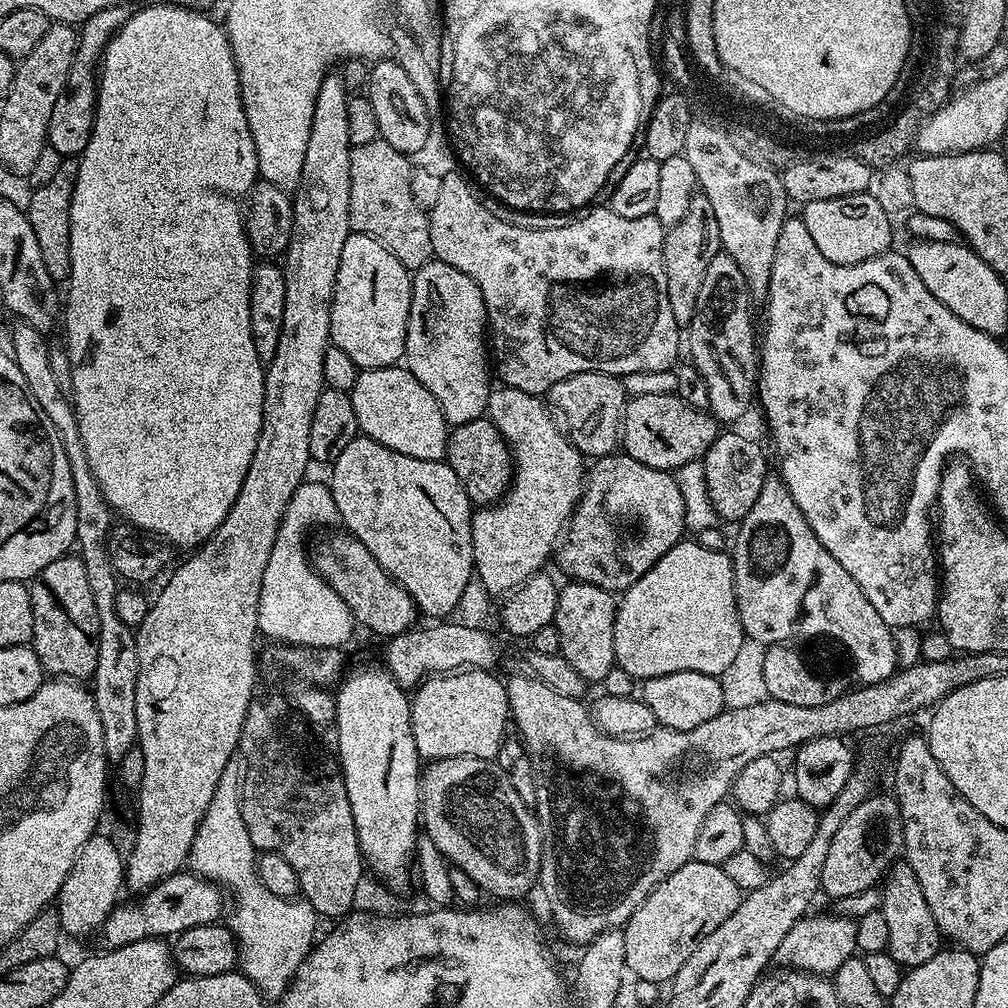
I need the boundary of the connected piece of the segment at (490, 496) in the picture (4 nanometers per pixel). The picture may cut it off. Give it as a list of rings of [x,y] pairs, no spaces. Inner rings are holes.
[[[487,418],[457,424],[449,431],[446,463],[458,474],[468,497],[480,506],[487,506],[494,498],[503,496],[512,483],[512,454],[508,443]]]

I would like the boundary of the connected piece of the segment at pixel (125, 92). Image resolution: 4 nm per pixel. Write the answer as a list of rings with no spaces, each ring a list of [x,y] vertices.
[[[168,2],[168,4],[152,4],[152,5],[150,5],[150,6],[149,6],[149,8],[144,8],[144,7],[141,7],[141,8],[140,8],[140,9],[139,9],[139,10],[138,10],[138,11],[136,11],[136,12],[135,12],[135,14],[134,14],[134,15],[133,15],[133,16],[132,16],[132,17],[131,17],[131,18],[129,18],[129,21],[128,21],[128,22],[126,22],[126,24],[125,24],[125,25],[122,25],[122,27],[121,27],[121,28],[120,28],[120,29],[118,29],[118,31],[117,31],[117,32],[116,32],[116,33],[114,33],[114,34],[113,34],[113,35],[112,35],[112,40],[111,40],[111,41],[109,41],[109,43],[108,43],[108,44],[107,44],[107,46],[106,46],[106,47],[105,47],[105,48],[104,48],[104,52],[103,52],[103,57],[102,57],[102,63],[101,63],[101,64],[100,64],[100,65],[99,65],[99,68],[98,68],[98,79],[99,79],[99,92],[98,92],[98,94],[97,94],[97,104],[96,104],[96,117],[95,117],[95,118],[94,118],[94,120],[93,120],[93,128],[92,128],[92,137],[91,137],[91,138],[90,138],[90,139],[89,139],[89,144],[88,144],[88,145],[87,145],[87,146],[86,146],[86,148],[85,148],[85,150],[84,150],[84,152],[83,152],[83,153],[81,153],[81,154],[80,154],[80,155],[79,155],[79,157],[78,157],[78,159],[79,159],[79,162],[80,162],[80,169],[79,169],[79,170],[78,170],[78,178],[77,178],[77,179],[76,179],[76,185],[75,185],[75,186],[74,186],[74,198],[73,198],[73,199],[72,199],[72,201],[71,201],[71,202],[70,202],[70,266],[71,266],[71,267],[72,267],[72,269],[71,269],[71,270],[70,270],[70,274],[69,274],[69,275],[68,275],[68,278],[67,278],[67,281],[66,281],[66,287],[68,287],[68,296],[67,296],[67,292],[66,292],[66,299],[65,299],[65,300],[64,300],[64,301],[63,301],[63,304],[62,304],[62,328],[63,328],[63,324],[64,324],[64,332],[65,332],[65,334],[66,334],[66,335],[68,335],[68,340],[66,340],[66,347],[67,347],[67,351],[68,351],[68,354],[69,354],[69,358],[70,358],[70,362],[71,362],[71,363],[72,363],[72,366],[73,366],[73,390],[72,390],[72,394],[71,394],[71,397],[70,397],[70,399],[71,399],[71,402],[72,402],[72,407],[73,407],[73,408],[75,408],[75,409],[76,409],[76,417],[77,417],[77,418],[78,418],[78,430],[79,430],[79,431],[80,431],[80,433],[81,433],[81,434],[82,434],[82,446],[86,446],[86,458],[90,458],[90,470],[94,470],[94,478],[98,478],[98,486],[102,486],[102,494],[106,494],[106,502],[107,502],[107,503],[108,503],[108,505],[109,505],[109,506],[111,506],[111,508],[113,508],[113,510],[115,510],[115,511],[116,511],[116,512],[117,512],[117,513],[119,513],[119,515],[120,515],[120,512],[121,512],[121,514],[122,514],[122,515],[124,515],[124,517],[123,517],[123,519],[124,519],[124,520],[125,520],[125,521],[127,521],[127,523],[129,523],[129,524],[131,524],[131,525],[132,525],[132,527],[133,527],[133,528],[139,528],[139,529],[140,529],[140,531],[141,531],[141,532],[146,532],[146,533],[149,533],[149,534],[151,534],[151,535],[153,535],[153,536],[155,536],[155,537],[157,537],[157,538],[159,538],[159,539],[161,539],[161,540],[163,540],[163,541],[165,541],[165,542],[167,542],[167,543],[169,543],[169,544],[171,544],[171,545],[173,545],[173,546],[175,546],[175,547],[176,547],[176,548],[177,548],[177,549],[180,549],[180,548],[188,548],[188,549],[187,549],[187,550],[195,550],[195,549],[197,549],[197,548],[199,548],[199,547],[200,547],[200,545],[202,545],[202,544],[205,544],[205,543],[206,543],[206,541],[208,541],[208,539],[210,539],[210,537],[212,537],[212,535],[213,535],[213,534],[214,534],[214,530],[218,530],[218,526],[222,526],[222,522],[223,522],[223,521],[224,521],[224,519],[225,519],[225,518],[226,518],[226,514],[230,514],[230,510],[231,510],[231,509],[232,509],[232,507],[233,507],[233,506],[234,506],[234,498],[238,498],[238,490],[242,490],[242,482],[243,482],[243,481],[244,481],[244,479],[245,479],[245,478],[246,478],[246,470],[250,470],[250,458],[254,458],[254,450],[255,450],[255,449],[256,449],[256,447],[257,447],[257,446],[258,446],[258,434],[259,434],[259,433],[260,433],[260,431],[261,431],[261,430],[262,430],[262,414],[263,414],[263,413],[264,413],[264,370],[265,370],[265,367],[266,367],[266,364],[265,364],[265,361],[263,361],[263,360],[261,360],[261,359],[260,359],[260,355],[259,355],[259,354],[258,354],[258,350],[257,350],[257,349],[256,349],[256,347],[255,347],[255,346],[254,346],[254,338],[253,338],[253,337],[252,337],[252,315],[251,315],[251,314],[250,314],[250,302],[251,302],[251,301],[252,301],[252,274],[253,274],[253,271],[254,271],[254,263],[253,263],[253,264],[252,264],[252,260],[253,260],[253,261],[254,261],[254,253],[253,253],[253,250],[252,250],[252,244],[251,244],[251,242],[250,242],[250,241],[248,241],[248,230],[247,230],[247,227],[246,227],[246,212],[245,212],[245,209],[244,209],[244,208],[243,208],[243,207],[242,207],[242,201],[243,201],[243,200],[244,200],[244,199],[245,199],[245,197],[247,197],[247,196],[248,196],[248,195],[249,195],[249,193],[251,193],[251,191],[252,191],[252,189],[253,189],[253,188],[255,188],[255,187],[256,187],[256,185],[257,185],[257,183],[258,183],[258,177],[259,177],[259,176],[260,176],[260,167],[259,167],[259,166],[258,166],[258,150],[257,150],[257,149],[256,149],[256,147],[255,147],[255,146],[254,146],[254,138],[253,138],[253,137],[252,137],[252,135],[251,135],[251,134],[250,134],[250,122],[246,122],[246,110],[245,110],[245,109],[244,109],[244,107],[243,107],[243,106],[242,106],[242,94],[241,94],[241,93],[240,93],[240,79],[239,79],[239,78],[238,78],[238,70],[237,70],[237,69],[236,69],[236,59],[234,59],[234,58],[233,58],[233,56],[232,56],[232,47],[231,47],[231,46],[230,46],[230,42],[229,42],[229,41],[228,41],[228,33],[227,33],[227,31],[226,31],[226,28],[225,28],[225,25],[224,25],[224,24],[223,24],[223,23],[220,23],[220,24],[215,24],[215,22],[214,22],[214,21],[212,21],[212,20],[211,20],[211,18],[210,18],[210,17],[208,17],[208,14],[205,14],[205,13],[204,13],[204,12],[195,12],[195,11],[194,11],[194,10],[193,10],[193,9],[192,9],[192,8],[179,8],[179,7],[178,7],[178,5],[176,5],[176,3],[174,3],[174,2]]]

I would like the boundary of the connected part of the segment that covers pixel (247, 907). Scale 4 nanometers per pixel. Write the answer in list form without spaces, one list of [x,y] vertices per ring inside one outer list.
[[[228,764],[226,770],[222,770],[222,778],[218,778],[218,790],[214,790],[214,798],[210,798],[210,806],[206,806],[206,814],[194,834],[187,867],[203,880],[211,880],[231,893],[231,903],[233,900],[236,905],[230,908],[230,927],[240,947],[239,971],[248,976],[269,1001],[275,1002],[283,996],[298,966],[302,966],[312,951],[318,936],[318,917],[307,900],[270,894],[270,890],[262,886],[256,873],[258,849],[250,842],[250,834],[246,834],[246,822],[242,822],[243,785],[244,764]]]

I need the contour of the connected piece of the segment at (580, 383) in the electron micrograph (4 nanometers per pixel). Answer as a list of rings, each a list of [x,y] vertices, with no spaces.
[[[605,372],[574,374],[570,378],[562,378],[562,382],[554,382],[554,386],[546,393],[546,400],[558,413],[568,439],[581,456],[599,458],[611,456],[617,451],[621,443],[620,424],[624,420],[626,403],[621,377],[611,376]]]

